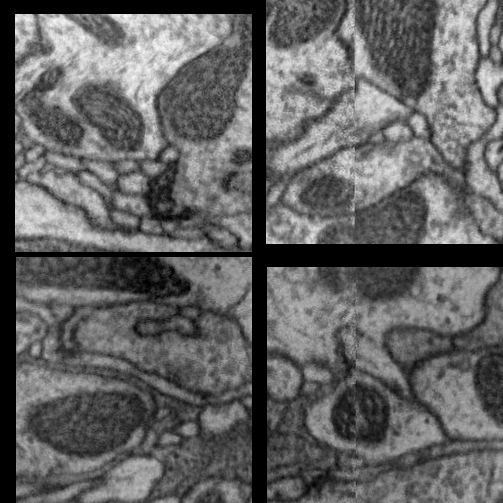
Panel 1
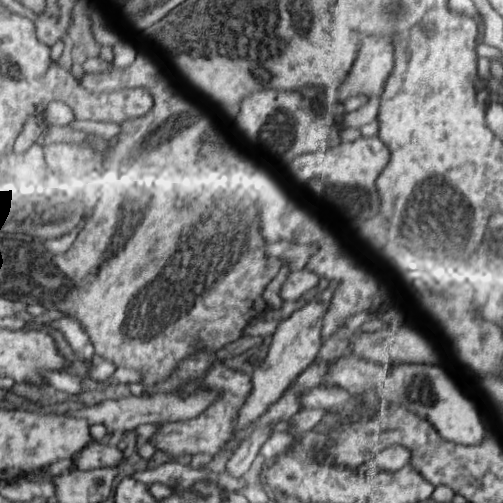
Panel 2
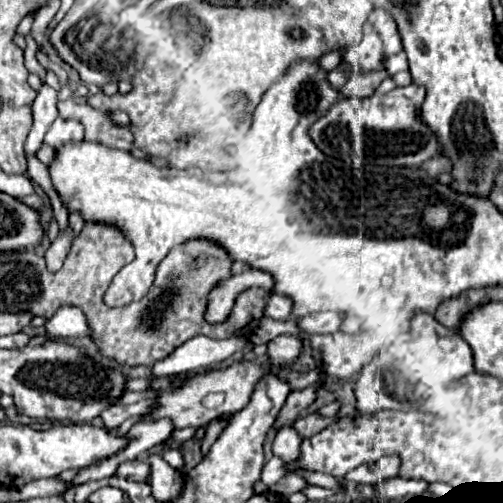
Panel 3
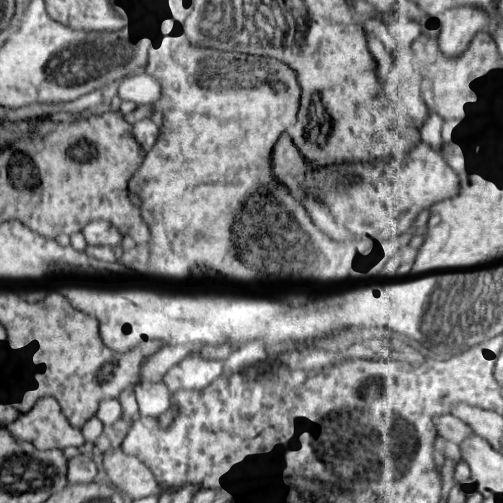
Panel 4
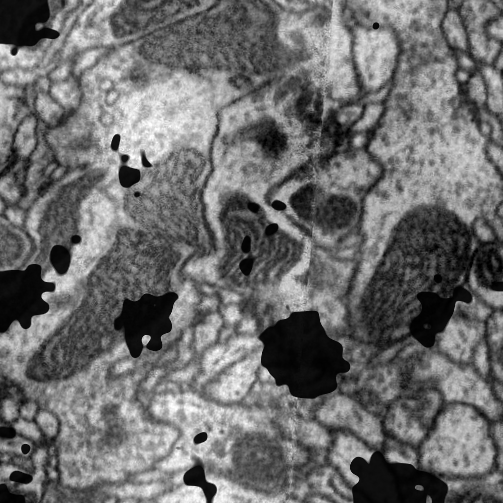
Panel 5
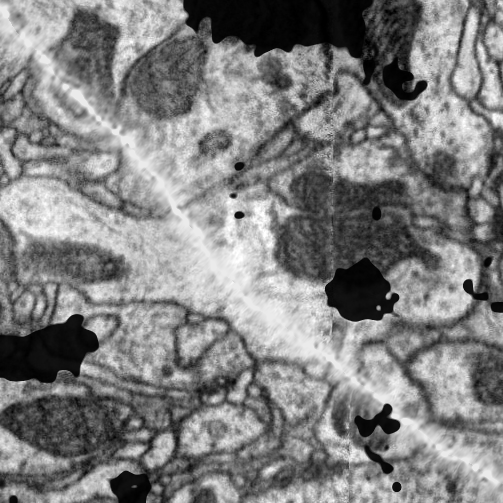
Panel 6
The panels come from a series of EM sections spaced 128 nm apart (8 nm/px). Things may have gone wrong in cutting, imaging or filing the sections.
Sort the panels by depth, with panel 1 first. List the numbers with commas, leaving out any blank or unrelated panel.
1, 6, 3, 2, 5, 4

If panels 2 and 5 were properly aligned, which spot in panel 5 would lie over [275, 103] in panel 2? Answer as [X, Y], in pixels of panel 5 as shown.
[268, 116]

